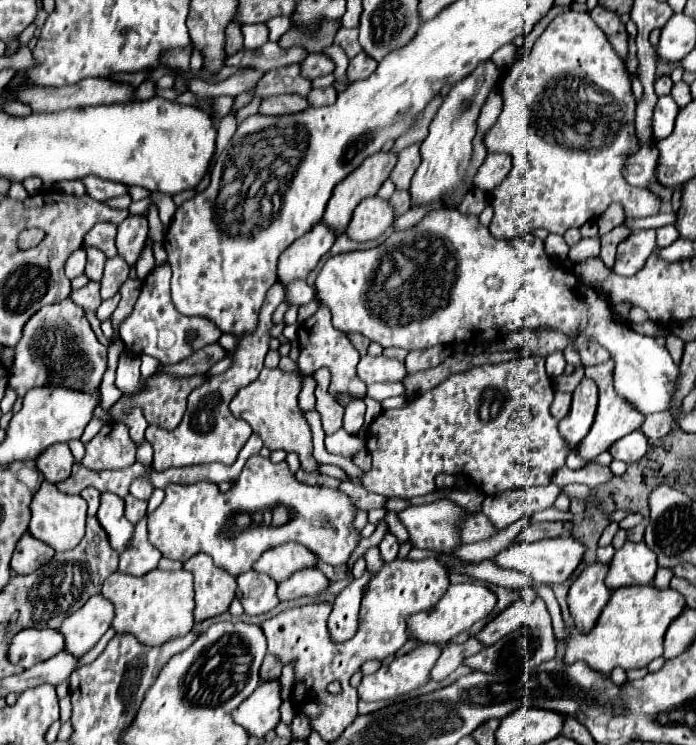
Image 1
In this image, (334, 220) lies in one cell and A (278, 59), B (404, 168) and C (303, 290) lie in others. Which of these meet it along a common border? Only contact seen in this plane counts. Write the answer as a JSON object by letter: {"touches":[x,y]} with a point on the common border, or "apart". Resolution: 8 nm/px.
{"A":"apart","B":{"touches":[393,167]},"C":"apart"}

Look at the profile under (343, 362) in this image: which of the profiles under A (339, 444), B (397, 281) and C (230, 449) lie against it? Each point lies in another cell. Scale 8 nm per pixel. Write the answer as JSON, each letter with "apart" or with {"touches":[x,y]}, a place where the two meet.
{"A":"apart","B":{"touches":[331,320]},"C":"apart"}

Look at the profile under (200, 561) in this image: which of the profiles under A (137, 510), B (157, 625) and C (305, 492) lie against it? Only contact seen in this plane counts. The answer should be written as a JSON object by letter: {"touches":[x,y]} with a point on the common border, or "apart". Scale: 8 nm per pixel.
{"A":"apart","B":{"touches":[193,592]},"C":{"touches":[213,562]}}

